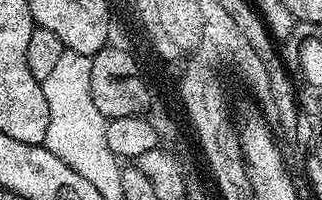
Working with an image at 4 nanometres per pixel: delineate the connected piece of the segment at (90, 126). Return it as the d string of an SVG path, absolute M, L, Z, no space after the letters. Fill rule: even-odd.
M65 50L53 71L41 82L50 109L50 123L46 128L46 140L42 144L84 179L103 182L109 178L111 164L116 159L106 144L108 120L95 107L90 93L91 63L89 55Z

